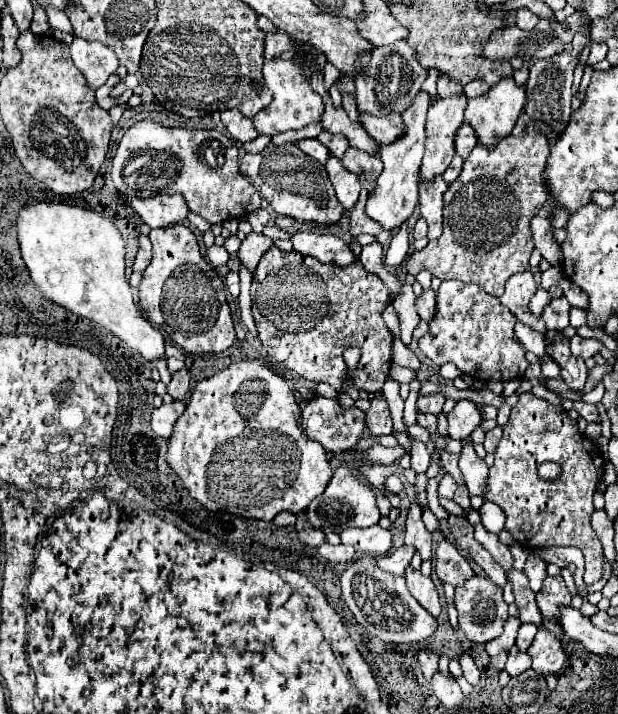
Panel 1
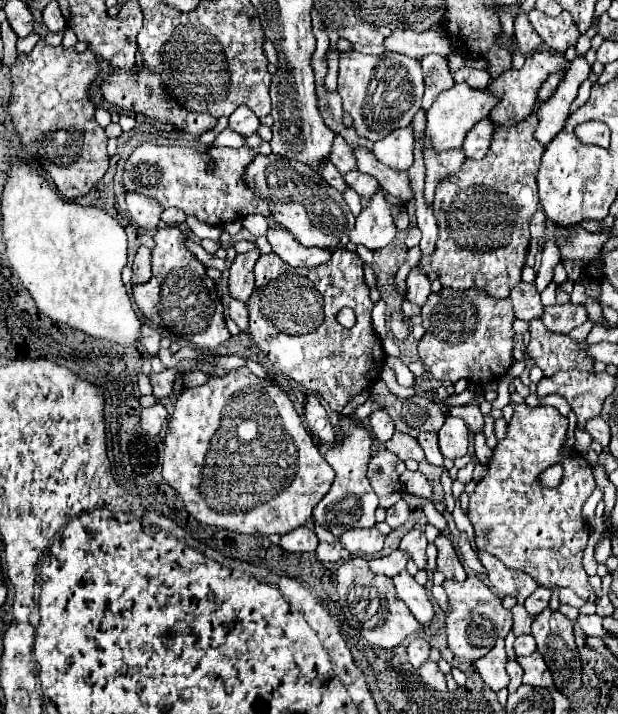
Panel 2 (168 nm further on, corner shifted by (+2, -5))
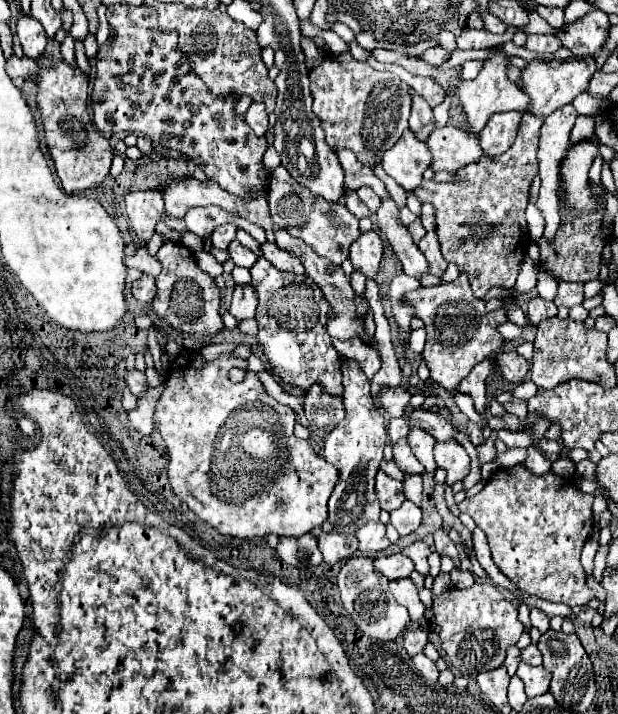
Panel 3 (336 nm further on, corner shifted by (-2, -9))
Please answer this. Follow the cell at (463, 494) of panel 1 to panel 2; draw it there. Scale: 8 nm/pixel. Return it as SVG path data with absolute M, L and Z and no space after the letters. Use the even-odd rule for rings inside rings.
M473 454L471 457L471 462L466 467L458 470L457 480L464 484L469 483L472 480L473 470L477 463L477 457L475 454Z

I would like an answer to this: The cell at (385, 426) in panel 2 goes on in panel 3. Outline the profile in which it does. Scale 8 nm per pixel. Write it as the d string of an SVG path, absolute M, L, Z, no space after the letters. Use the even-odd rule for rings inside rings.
M404 415L392 419L390 425L388 425L388 435L390 435L392 443L396 443L396 441L402 439L402 437L406 437L408 431L410 431L410 423L408 423L408 419L406 419Z

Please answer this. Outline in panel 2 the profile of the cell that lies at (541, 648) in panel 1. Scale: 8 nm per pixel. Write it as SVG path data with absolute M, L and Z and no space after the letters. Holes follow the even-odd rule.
M534 651L528 657L518 657L518 663L524 667L524 683L526 685L536 685L536 687L550 687L554 685L552 673L542 661L542 655Z

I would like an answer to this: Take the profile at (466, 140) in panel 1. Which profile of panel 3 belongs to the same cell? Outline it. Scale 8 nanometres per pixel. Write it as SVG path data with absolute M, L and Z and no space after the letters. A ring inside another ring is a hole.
M520 111L510 113L494 113L486 127L480 131L480 145L484 155L502 155L516 139L516 133L520 129Z

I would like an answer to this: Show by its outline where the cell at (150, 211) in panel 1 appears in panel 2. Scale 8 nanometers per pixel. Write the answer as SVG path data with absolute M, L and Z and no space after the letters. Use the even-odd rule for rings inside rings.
M126 193L126 205L128 205L130 217L136 221L138 227L144 227L144 229L158 227L164 211L164 207L158 201L150 197L142 197L140 193Z

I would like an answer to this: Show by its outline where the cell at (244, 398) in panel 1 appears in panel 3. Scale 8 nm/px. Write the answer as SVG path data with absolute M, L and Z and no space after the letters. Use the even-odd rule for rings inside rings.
M184 349L178 357L172 359L170 367L168 367L168 379L166 379L166 387L158 399L158 405L156 405L156 413L154 413L154 421L156 421L156 427L162 435L162 439L166 441L168 445L168 455L170 455L170 463L168 463L168 479L170 479L170 485L174 489L174 493L190 507L190 511L194 511L202 521L206 521L208 525L212 525L216 531L220 531L222 535L230 535L230 537L238 537L238 539L254 539L254 537L266 537L270 533L276 533L280 537L288 537L288 535L304 535L316 527L322 527L322 523L326 521L328 517L328 509L326 509L326 503L328 503L328 497L338 481L336 477L336 469L326 461L322 459L308 441L302 441L302 439L296 439L294 437L294 411L282 403L278 403L276 399L272 399L262 381L258 379L258 375L254 371L248 369L242 385L234 385L230 383L228 379L228 371L232 367L240 367L240 369L248 369L248 363L246 359L240 359L240 357L234 357L234 353L222 353L218 355L214 361L206 361L204 357L200 357L198 351L190 351L190 349Z

